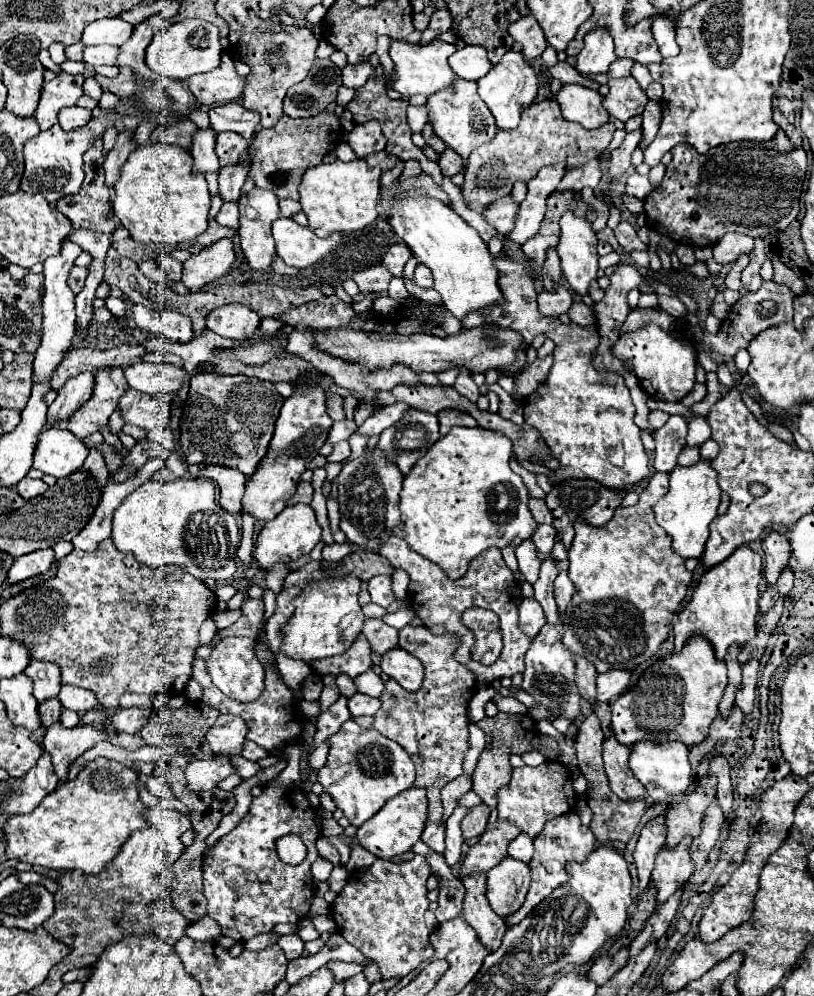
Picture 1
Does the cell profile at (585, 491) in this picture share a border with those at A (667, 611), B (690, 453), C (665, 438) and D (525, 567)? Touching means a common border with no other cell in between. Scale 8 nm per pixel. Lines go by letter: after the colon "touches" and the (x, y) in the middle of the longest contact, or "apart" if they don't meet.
A: touches (589, 524)
B: apart
C: apart
D: apart

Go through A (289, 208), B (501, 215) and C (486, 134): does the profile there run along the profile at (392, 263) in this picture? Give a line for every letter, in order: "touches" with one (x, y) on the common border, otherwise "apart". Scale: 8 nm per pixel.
A: apart
B: apart
C: apart

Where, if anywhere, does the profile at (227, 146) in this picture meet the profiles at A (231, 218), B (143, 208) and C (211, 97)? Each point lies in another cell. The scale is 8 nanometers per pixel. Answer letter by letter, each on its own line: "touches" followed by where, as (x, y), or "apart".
A: apart
B: apart
C: apart

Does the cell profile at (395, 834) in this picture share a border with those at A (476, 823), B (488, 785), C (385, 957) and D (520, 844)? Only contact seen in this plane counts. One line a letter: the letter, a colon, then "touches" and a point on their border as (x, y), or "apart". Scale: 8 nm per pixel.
A: apart
B: apart
C: touches (384, 860)
D: apart

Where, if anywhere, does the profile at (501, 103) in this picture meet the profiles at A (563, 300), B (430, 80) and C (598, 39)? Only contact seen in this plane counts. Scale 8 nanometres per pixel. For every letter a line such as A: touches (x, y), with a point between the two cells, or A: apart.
A: apart
B: apart
C: apart

